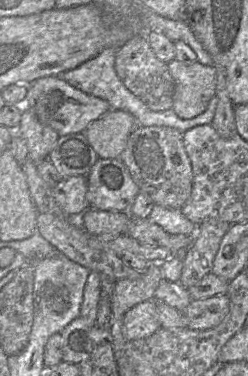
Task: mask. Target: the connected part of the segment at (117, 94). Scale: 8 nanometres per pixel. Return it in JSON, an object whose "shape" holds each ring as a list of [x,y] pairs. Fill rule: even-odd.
{"shape":[[[114,47],[106,48],[94,58],[85,61],[74,69],[60,74],[58,77],[61,77],[73,87],[87,94],[106,100],[111,106],[111,109],[129,112],[135,117],[138,125],[141,126],[165,126],[174,128],[181,133],[185,133],[187,130],[198,125],[209,125],[212,123],[218,105],[218,97],[216,95],[210,100],[207,109],[202,114],[192,119],[181,119],[172,108],[165,111],[151,110],[137,96],[135,96],[118,77],[115,71],[115,57],[118,49],[119,48]]]}

